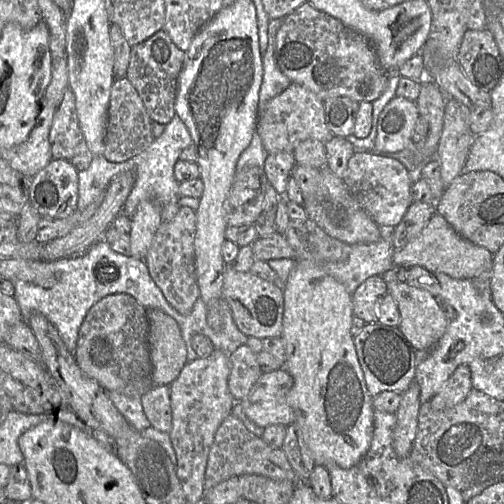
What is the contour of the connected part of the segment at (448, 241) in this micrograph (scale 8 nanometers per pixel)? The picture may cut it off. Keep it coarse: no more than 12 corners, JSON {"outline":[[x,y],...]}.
{"outline":[[436,213],[393,263],[456,279],[493,268],[494,254]]}

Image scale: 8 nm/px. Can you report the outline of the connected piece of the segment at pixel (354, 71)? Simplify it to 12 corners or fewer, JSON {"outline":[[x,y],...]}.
{"outline":[[306,2],[275,58],[323,101],[372,103],[390,72],[367,41]]}

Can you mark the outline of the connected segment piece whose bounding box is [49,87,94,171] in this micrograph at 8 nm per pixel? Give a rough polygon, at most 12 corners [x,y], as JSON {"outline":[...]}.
{"outline":[[69,87],[49,135],[52,159],[78,171],[94,155],[81,129]]}

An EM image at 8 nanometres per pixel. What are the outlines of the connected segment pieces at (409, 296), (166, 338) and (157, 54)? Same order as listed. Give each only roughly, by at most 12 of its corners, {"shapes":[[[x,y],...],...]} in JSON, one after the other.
{"shapes":[[[386,282],[399,329],[430,350],[449,324],[439,299],[406,282]],[[147,308],[153,387],[188,363],[175,319]],[[165,30],[133,46],[127,78],[153,121],[176,116],[186,52]]]}

